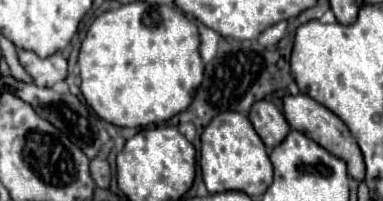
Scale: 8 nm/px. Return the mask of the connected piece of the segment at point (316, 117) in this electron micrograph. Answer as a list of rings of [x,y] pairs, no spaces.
[[[287,95],[283,99],[283,115],[287,119],[287,123],[291,125],[291,129],[297,129],[305,135],[309,135],[309,139],[321,143],[321,147],[325,147],[331,155],[337,155],[339,159],[343,159],[349,167],[349,175],[353,179],[363,179],[365,177],[365,163],[363,163],[363,155],[361,155],[361,149],[359,145],[355,143],[351,131],[347,129],[347,125],[335,115],[331,113],[327,107],[323,107],[321,103],[317,103],[315,99],[311,99],[309,95]]]

